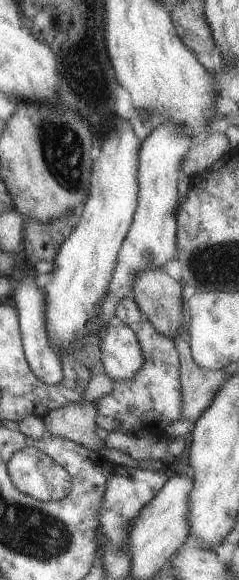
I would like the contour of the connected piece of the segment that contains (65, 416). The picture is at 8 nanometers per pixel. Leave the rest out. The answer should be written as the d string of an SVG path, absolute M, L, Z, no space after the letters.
M83 398L70 405L56 408L44 415L42 423L44 436L71 441L85 448L102 448L100 438L95 434L96 406Z

